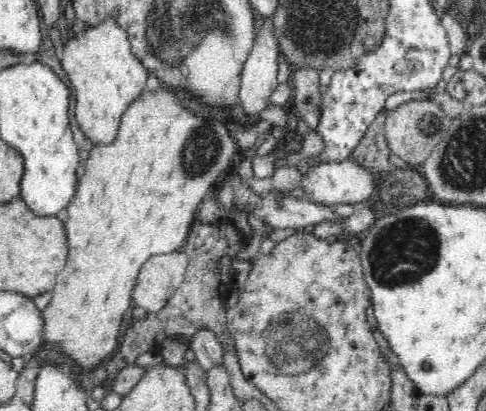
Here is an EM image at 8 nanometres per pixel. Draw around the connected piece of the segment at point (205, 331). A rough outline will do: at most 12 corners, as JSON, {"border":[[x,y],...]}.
{"border":[[200,325],[188,339],[199,367],[221,364],[224,350],[213,328]]}

